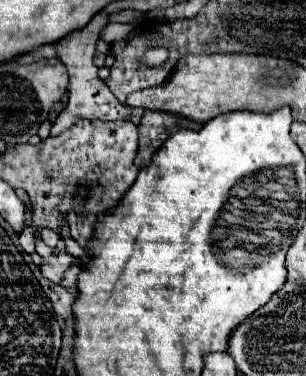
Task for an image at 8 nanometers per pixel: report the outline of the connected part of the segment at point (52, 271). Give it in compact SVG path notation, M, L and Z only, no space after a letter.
M35 237L35 250L42 255L44 263L42 263L42 275L52 281L52 283L60 283L64 271L72 265L72 263L80 263L80 259L76 259L74 255L70 255L68 251L60 251L58 255L52 253L52 249L47 247L40 237Z

